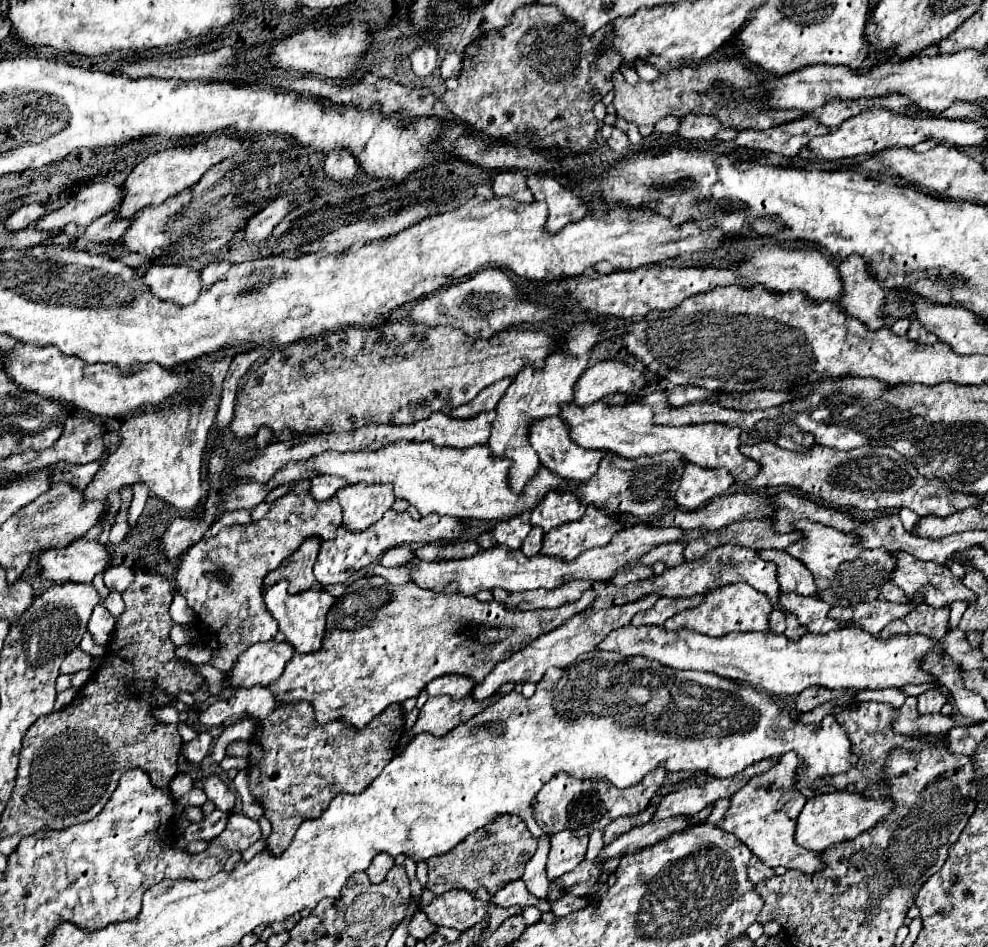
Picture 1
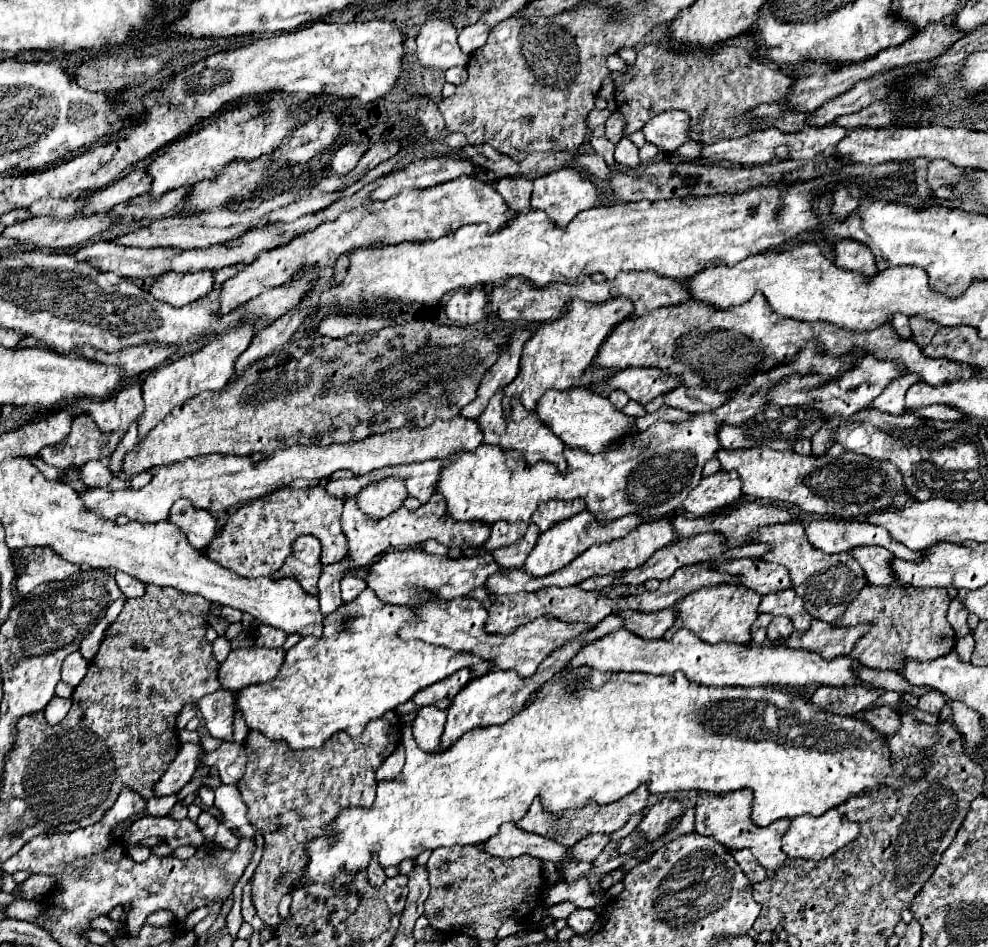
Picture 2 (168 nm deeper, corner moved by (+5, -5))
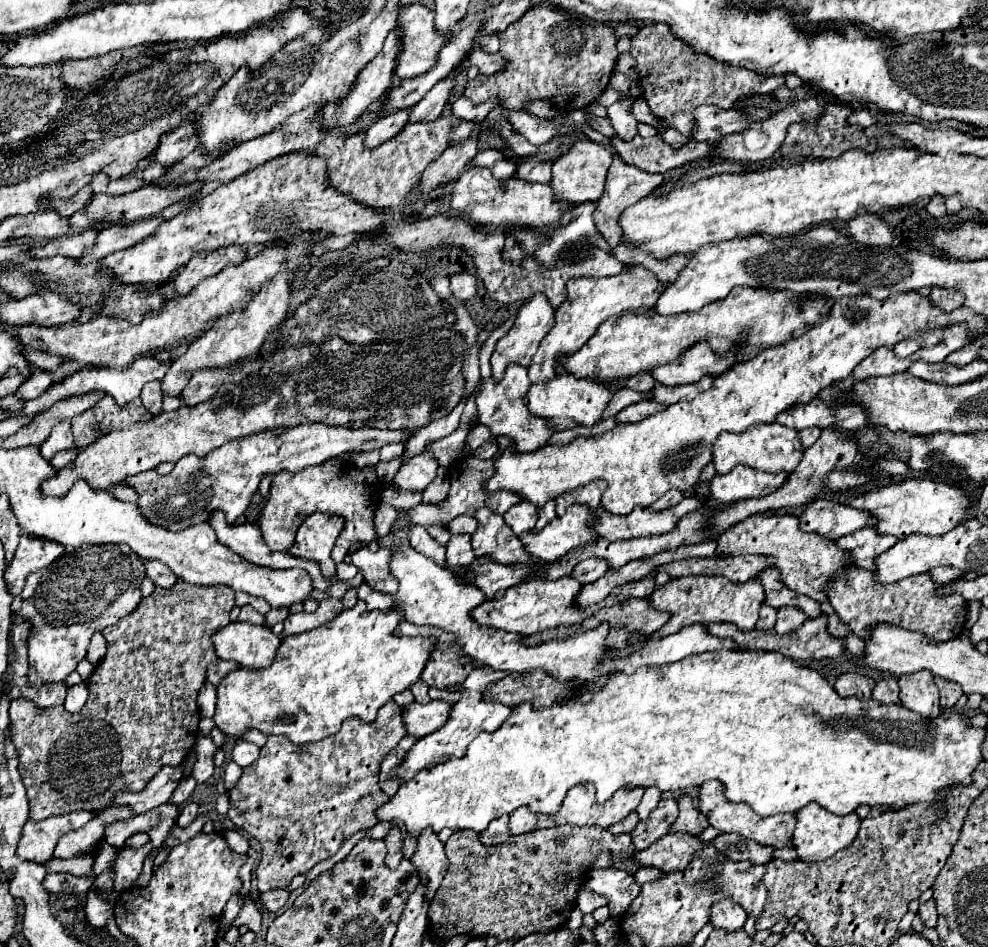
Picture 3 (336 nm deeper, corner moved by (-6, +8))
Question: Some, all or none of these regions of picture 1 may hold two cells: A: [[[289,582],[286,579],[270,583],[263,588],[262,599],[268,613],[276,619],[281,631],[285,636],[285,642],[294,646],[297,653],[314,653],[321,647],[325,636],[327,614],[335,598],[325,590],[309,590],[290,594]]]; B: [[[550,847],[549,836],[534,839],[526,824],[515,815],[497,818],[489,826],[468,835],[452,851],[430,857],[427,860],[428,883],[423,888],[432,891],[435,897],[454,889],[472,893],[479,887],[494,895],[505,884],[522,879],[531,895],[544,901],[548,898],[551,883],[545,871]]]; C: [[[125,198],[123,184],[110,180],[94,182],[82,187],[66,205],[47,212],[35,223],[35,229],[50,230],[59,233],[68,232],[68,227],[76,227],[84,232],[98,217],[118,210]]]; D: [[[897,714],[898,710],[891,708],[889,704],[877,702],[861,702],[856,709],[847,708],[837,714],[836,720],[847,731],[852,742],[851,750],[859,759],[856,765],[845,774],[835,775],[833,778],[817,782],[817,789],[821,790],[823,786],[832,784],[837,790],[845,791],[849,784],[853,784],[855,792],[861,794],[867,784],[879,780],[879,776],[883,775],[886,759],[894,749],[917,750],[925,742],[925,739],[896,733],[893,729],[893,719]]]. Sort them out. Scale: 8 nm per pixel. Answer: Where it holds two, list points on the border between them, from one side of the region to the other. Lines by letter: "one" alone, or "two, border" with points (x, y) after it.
A: one
B: two, border (537, 840), (535, 853), (525, 865), (522, 878)
C: one
D: one

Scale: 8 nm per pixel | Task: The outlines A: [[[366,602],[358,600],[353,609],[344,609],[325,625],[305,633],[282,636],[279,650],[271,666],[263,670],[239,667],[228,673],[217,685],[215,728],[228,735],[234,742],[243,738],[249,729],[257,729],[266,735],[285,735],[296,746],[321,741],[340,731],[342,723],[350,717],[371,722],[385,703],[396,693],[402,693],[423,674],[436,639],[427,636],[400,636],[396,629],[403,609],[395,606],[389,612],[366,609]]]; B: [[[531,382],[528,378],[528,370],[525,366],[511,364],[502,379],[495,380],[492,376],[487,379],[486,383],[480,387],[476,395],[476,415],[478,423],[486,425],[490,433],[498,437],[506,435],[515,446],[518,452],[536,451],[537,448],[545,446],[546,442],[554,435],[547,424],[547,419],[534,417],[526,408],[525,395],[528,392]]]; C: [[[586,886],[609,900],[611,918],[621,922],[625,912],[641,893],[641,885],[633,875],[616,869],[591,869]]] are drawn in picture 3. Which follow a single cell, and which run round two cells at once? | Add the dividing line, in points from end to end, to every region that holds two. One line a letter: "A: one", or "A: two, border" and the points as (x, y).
A: one
B: one
C: one

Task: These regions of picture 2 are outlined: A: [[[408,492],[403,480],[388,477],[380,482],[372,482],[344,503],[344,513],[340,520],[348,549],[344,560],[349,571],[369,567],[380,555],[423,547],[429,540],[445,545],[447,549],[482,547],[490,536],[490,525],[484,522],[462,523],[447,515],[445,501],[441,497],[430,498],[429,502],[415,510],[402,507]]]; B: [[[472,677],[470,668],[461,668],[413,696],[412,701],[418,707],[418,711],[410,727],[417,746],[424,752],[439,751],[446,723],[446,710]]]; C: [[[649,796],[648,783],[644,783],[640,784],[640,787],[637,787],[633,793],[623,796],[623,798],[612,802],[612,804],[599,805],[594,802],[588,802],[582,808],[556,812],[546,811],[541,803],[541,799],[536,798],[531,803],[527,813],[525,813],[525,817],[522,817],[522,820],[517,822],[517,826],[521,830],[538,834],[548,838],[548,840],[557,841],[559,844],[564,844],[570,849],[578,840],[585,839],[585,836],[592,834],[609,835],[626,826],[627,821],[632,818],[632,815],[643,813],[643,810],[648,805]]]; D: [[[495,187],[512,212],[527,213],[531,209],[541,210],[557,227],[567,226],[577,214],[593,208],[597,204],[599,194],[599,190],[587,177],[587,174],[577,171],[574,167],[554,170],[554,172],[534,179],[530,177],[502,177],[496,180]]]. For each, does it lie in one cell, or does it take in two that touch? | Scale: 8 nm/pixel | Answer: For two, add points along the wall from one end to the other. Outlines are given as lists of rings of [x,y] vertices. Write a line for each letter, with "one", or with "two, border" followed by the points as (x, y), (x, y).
A: two, border (354, 498), (355, 505), (366, 515), (374, 519), (384, 517), (397, 508), (402, 507)
B: two, border (418, 709), (423, 705), (434, 705), (438, 709), (445, 711)
C: one
D: two, border (532, 179), (529, 199), (532, 208)

